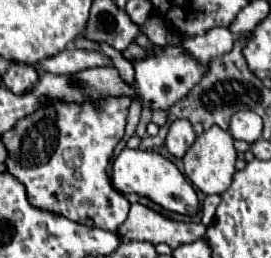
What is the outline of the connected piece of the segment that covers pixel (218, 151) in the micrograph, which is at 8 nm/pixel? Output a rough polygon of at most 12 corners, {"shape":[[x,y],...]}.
{"shape":[[212,126],[182,158],[204,194],[224,194],[236,172],[230,132]]}

